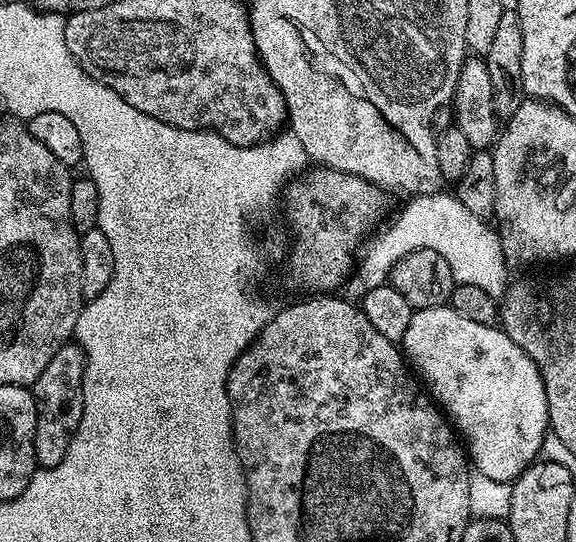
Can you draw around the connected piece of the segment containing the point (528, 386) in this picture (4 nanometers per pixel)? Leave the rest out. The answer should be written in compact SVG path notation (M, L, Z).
M452 307L419 309L414 312L411 324L407 327L407 335L403 342L403 353L411 362L412 368L419 374L420 380L431 390L432 396L435 398L438 406L451 418L456 432L463 438L467 456L472 468L476 470L476 472L488 475L490 479L499 479L500 481L512 483L516 481L517 476L519 476L528 465L538 460L539 454L542 452L542 445L547 434L550 432L547 391L545 390L543 379L541 378L541 372L535 367L533 360L507 336L504 329L492 325L484 325L483 323L471 323L471 319L463 319L463 315L459 315Z

